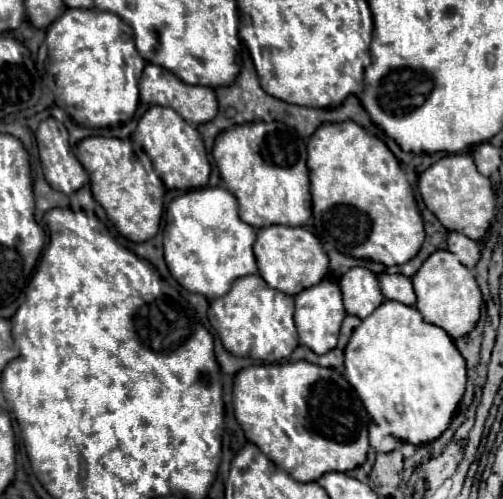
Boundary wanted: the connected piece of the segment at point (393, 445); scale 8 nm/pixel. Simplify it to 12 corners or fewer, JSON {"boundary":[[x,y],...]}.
{"boundary":[[370,424],[370,446],[376,452],[396,450],[402,442]]}

